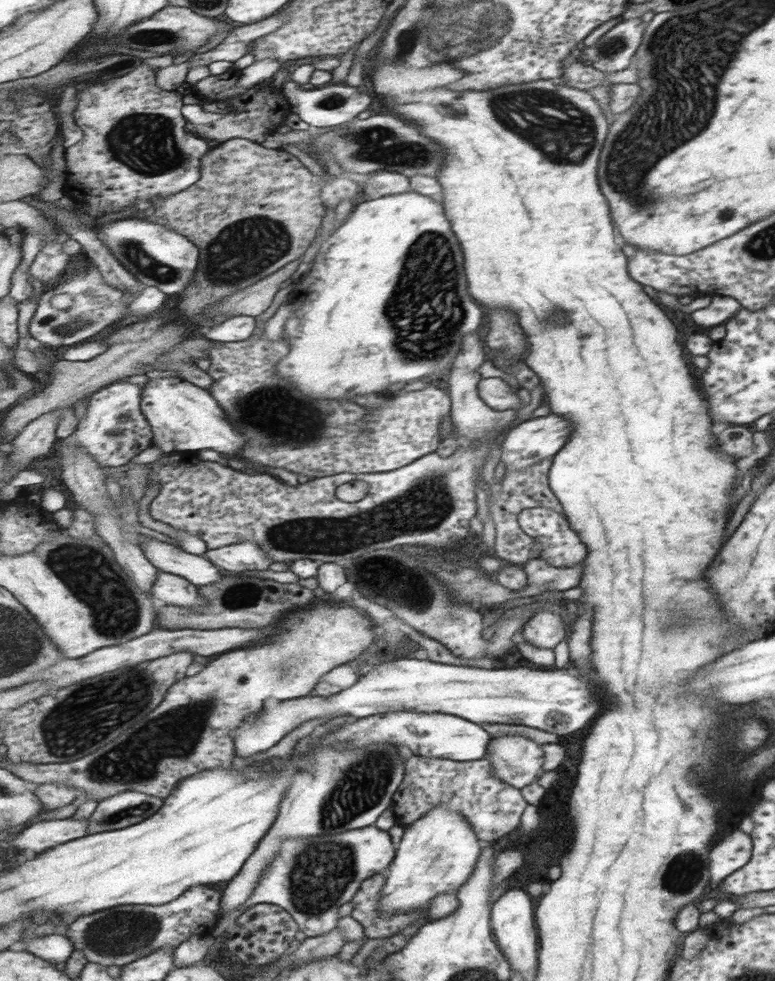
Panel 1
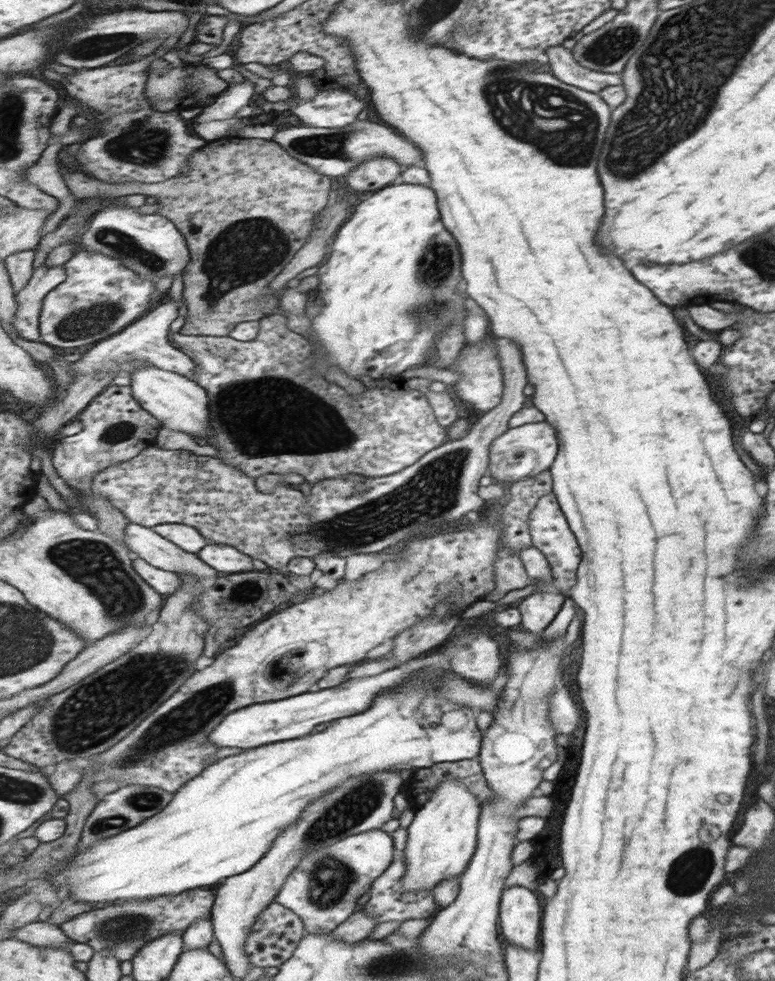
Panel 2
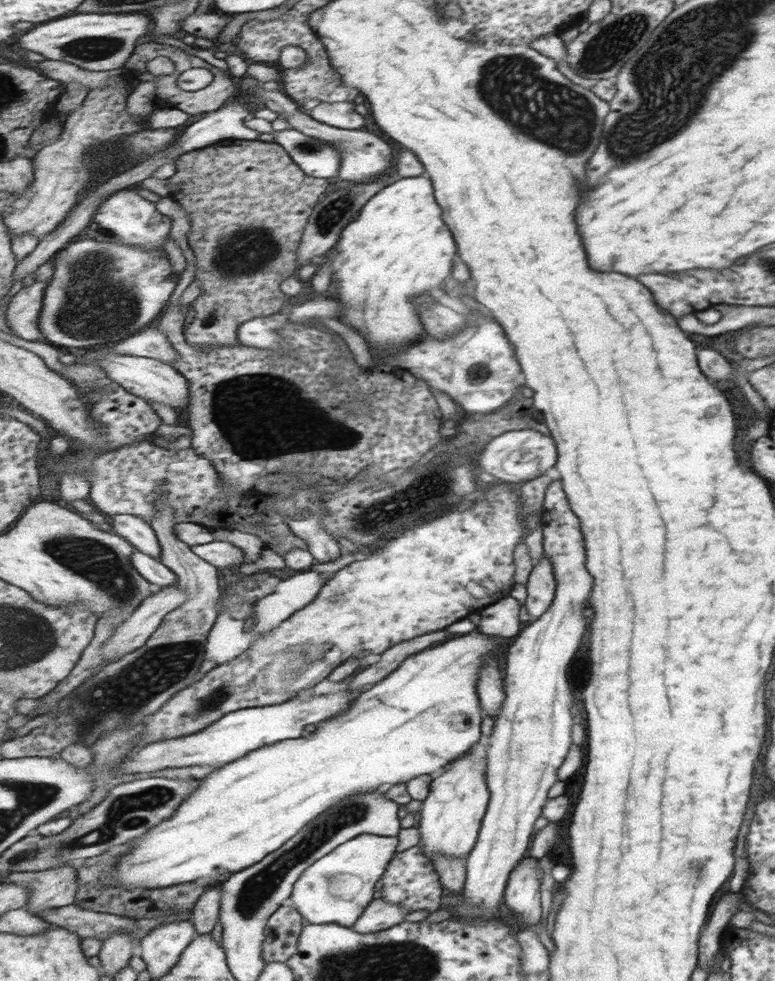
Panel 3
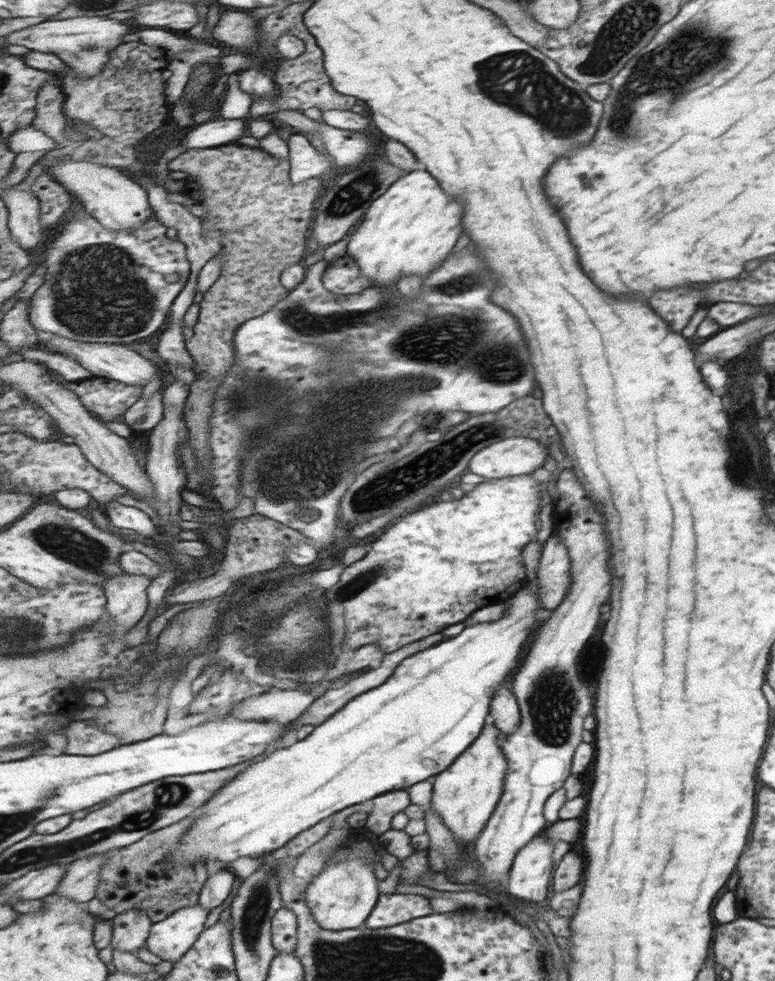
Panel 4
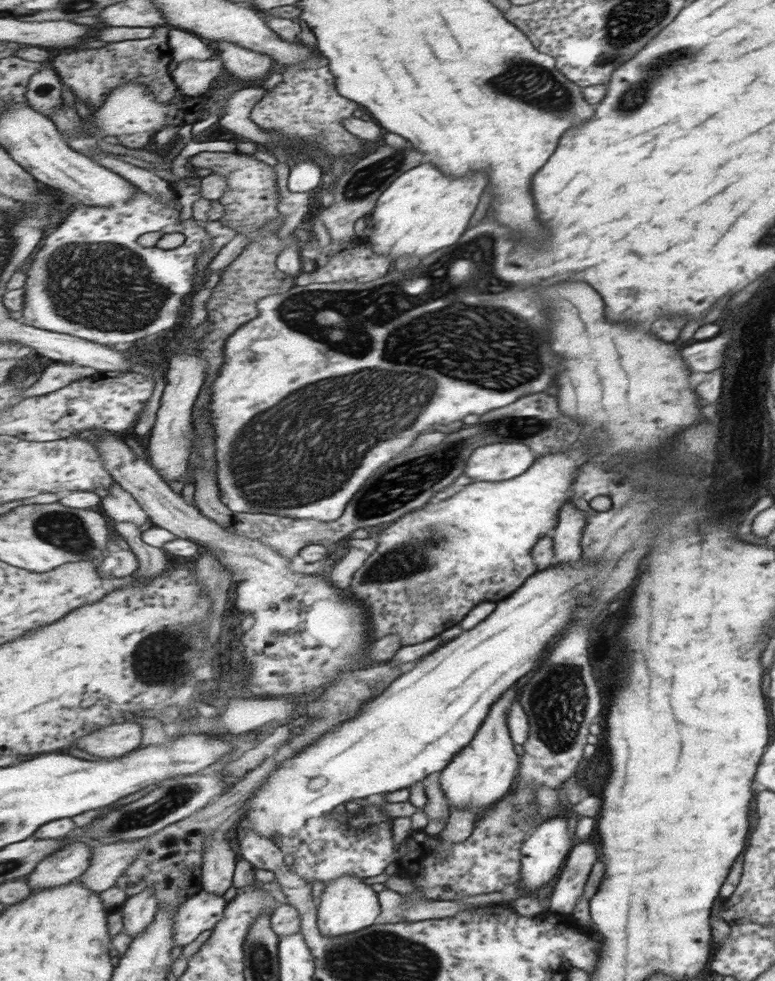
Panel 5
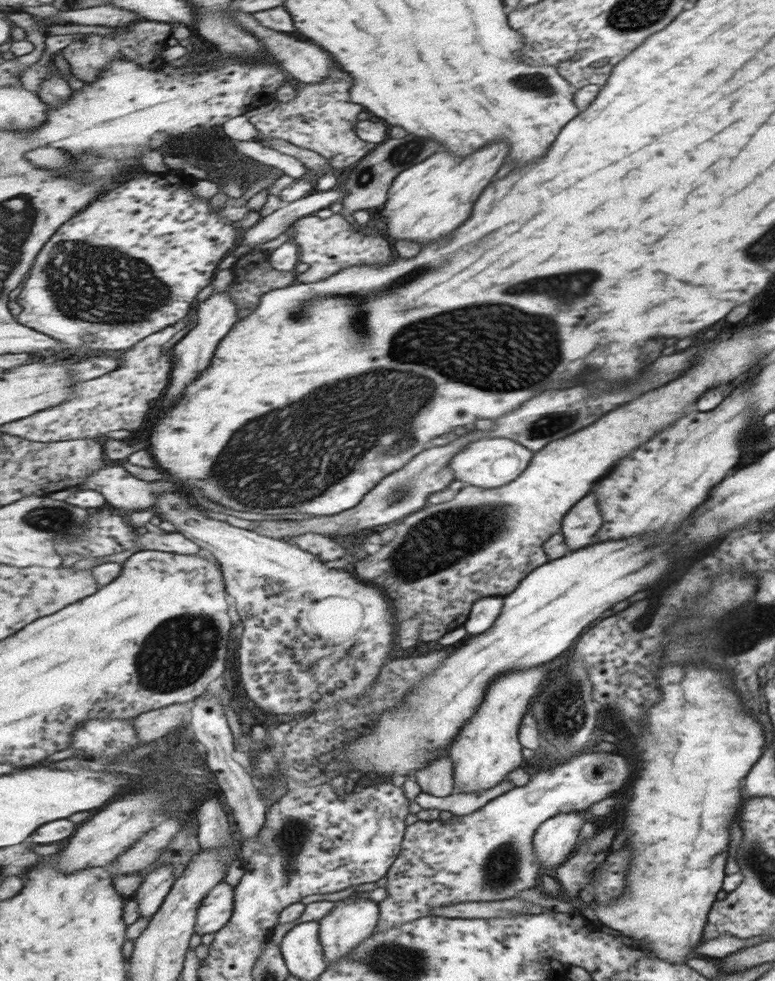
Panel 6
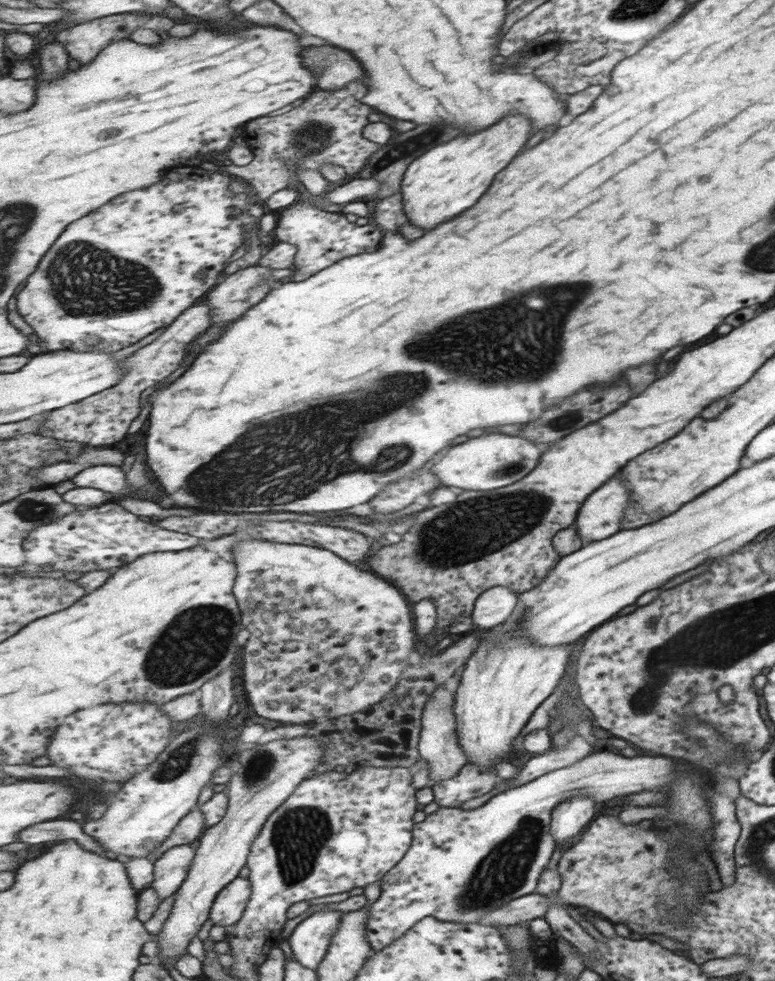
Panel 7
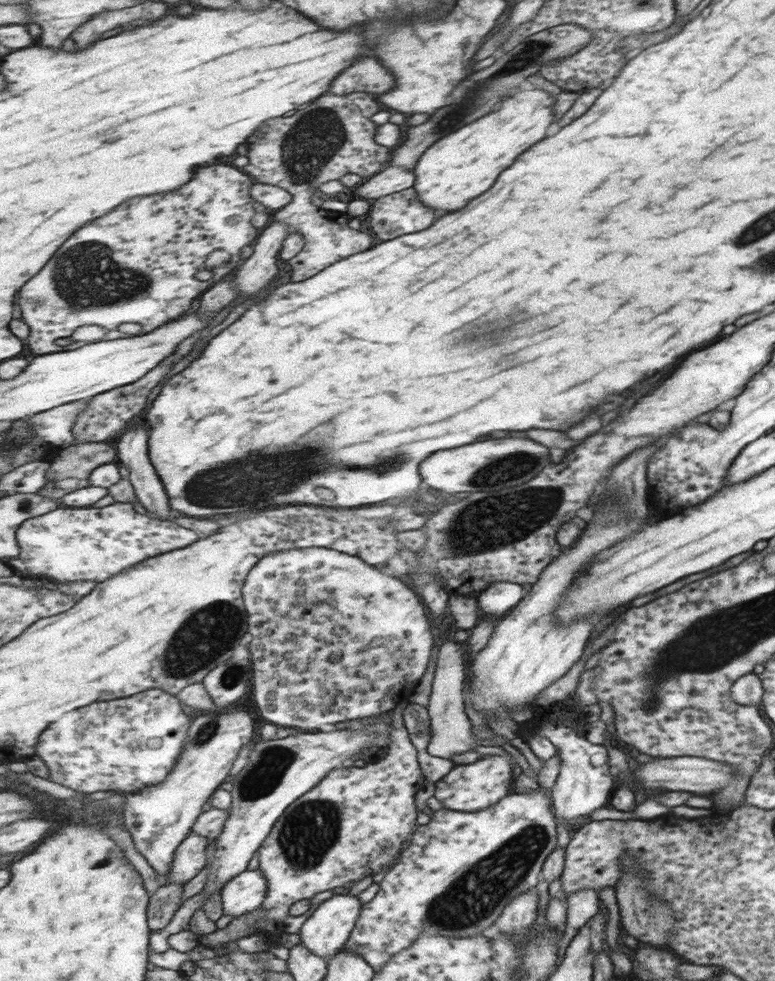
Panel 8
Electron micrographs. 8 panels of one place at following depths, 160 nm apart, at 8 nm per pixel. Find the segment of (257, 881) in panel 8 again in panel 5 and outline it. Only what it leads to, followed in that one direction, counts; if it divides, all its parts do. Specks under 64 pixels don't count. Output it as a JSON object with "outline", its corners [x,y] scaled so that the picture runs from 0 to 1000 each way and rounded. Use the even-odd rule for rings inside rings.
{"outline":[[[262,907],[239,919],[226,935],[226,964],[237,965],[254,958],[259,950],[275,948],[292,932],[293,917],[283,911],[270,911]]]}

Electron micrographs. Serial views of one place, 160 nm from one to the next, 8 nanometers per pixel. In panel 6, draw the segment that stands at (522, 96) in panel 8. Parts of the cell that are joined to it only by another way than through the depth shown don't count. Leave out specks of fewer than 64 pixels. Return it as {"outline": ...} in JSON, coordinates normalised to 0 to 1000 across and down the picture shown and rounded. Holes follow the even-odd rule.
{"outline":[[[636,145],[634,149],[626,149],[623,153],[615,153],[600,161],[592,161],[582,155],[566,155],[548,165],[517,175],[502,196],[502,206],[494,213],[494,221],[499,222],[502,228],[502,239],[512,245],[528,243],[541,249],[554,249],[569,241],[582,239],[608,220],[613,206],[636,186],[654,159],[658,159],[659,152],[657,145]]]}

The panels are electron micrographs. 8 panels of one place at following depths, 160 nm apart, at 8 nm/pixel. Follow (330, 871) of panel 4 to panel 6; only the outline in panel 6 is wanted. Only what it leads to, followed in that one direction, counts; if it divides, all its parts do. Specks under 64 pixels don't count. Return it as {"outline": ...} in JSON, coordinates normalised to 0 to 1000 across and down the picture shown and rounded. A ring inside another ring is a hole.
{"outline":[[[458,916],[432,919],[432,927],[412,940],[413,957],[421,972],[422,984],[432,984],[463,963],[474,958],[488,946],[490,938],[489,922],[481,917]]]}

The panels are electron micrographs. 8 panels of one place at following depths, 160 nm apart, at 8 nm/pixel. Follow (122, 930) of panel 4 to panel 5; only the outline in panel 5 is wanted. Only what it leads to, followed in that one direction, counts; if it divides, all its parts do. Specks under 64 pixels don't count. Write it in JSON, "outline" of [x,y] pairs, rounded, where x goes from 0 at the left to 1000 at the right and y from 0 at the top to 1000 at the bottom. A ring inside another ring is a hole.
{"outline":[[[188,905],[177,912],[168,913],[156,926],[159,929],[159,949],[174,956],[200,940],[205,917],[200,913],[201,905]]]}

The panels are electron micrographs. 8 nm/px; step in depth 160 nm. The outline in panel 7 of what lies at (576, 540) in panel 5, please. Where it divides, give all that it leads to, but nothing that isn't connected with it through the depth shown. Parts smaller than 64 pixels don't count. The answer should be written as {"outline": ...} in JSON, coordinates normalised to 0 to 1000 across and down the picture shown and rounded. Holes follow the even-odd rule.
{"outline":[[[788,487],[788,491],[783,491],[783,495],[773,495],[773,499],[768,499],[768,504],[763,504],[763,508],[756,510],[752,520],[746,524],[745,536],[747,536],[750,550],[755,546],[763,550],[778,550],[783,546],[794,544],[799,540],[799,532],[801,532],[806,518],[809,518],[809,499],[799,487]]]}

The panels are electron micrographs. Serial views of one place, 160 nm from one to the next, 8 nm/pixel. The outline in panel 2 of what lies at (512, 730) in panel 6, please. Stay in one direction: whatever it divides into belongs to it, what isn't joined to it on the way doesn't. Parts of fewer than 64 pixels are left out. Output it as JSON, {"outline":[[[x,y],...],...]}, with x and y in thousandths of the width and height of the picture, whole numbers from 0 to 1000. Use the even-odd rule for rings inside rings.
{"outline":[[[585,794],[570,797],[555,815],[535,827],[534,835],[525,844],[525,859],[520,867],[526,881],[520,896],[523,915],[532,914],[532,911],[541,907],[559,907],[577,896],[595,894],[617,865],[617,844],[622,823],[619,813],[595,794]]]}

